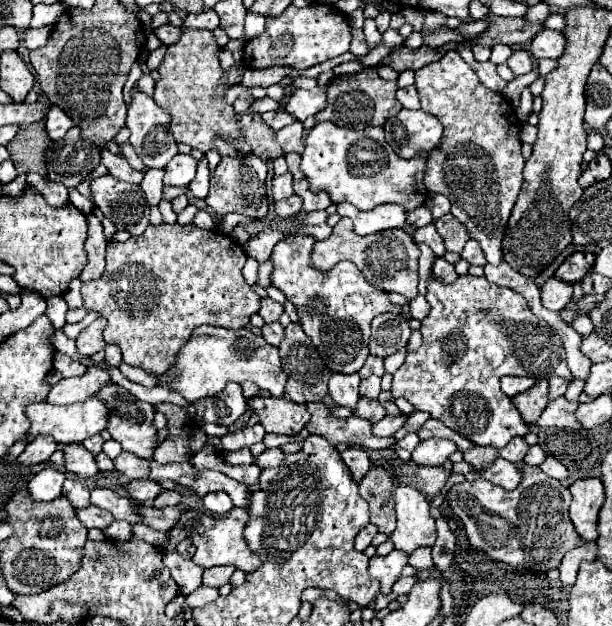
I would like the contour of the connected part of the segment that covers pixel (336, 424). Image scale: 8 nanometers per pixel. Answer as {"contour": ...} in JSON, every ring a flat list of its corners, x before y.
{"contour":[[308,403,308,411,312,413,312,419,308,421,308,431,312,435,326,437,332,445,356,445,364,449,386,449,396,443,394,437,376,437,372,433,372,423,350,415,348,419,334,417,324,403]]}

